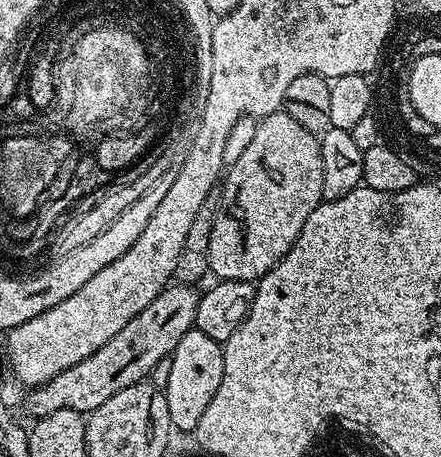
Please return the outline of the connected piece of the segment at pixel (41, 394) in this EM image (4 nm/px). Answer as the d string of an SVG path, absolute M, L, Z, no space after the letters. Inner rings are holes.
M191 285L164 287L152 303L145 305L145 309L141 309L141 313L137 313L137 317L133 317L133 321L129 321L129 325L125 325L117 337L105 341L97 353L85 357L85 361L57 373L57 377L34 388L27 399L32 416L48 415L65 409L89 413L97 409L97 405L105 405L113 393L121 393L121 389L129 389L129 385L144 382L150 376L153 365L168 358L177 341L193 330L200 296L200 292L195 290Z

